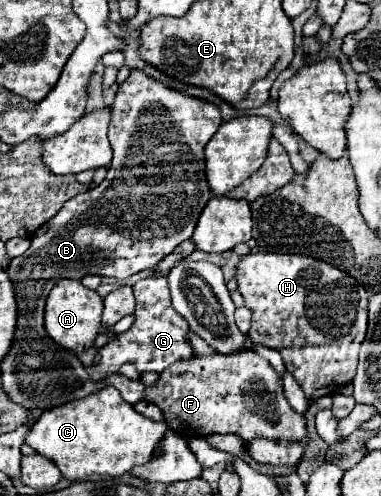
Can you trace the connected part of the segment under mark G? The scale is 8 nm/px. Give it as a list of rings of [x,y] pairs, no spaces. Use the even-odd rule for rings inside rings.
[[[167,277],[141,279],[133,285],[133,293],[137,299],[133,327],[129,331],[121,333],[121,337],[115,337],[105,347],[101,347],[97,357],[95,357],[95,365],[91,369],[105,373],[105,375],[111,375],[111,373],[119,373],[121,365],[131,363],[137,367],[137,371],[161,373],[175,361],[191,359],[193,347],[185,339],[189,325],[185,323],[185,319],[181,319],[177,315],[177,311],[171,305],[171,293],[169,293]]]

